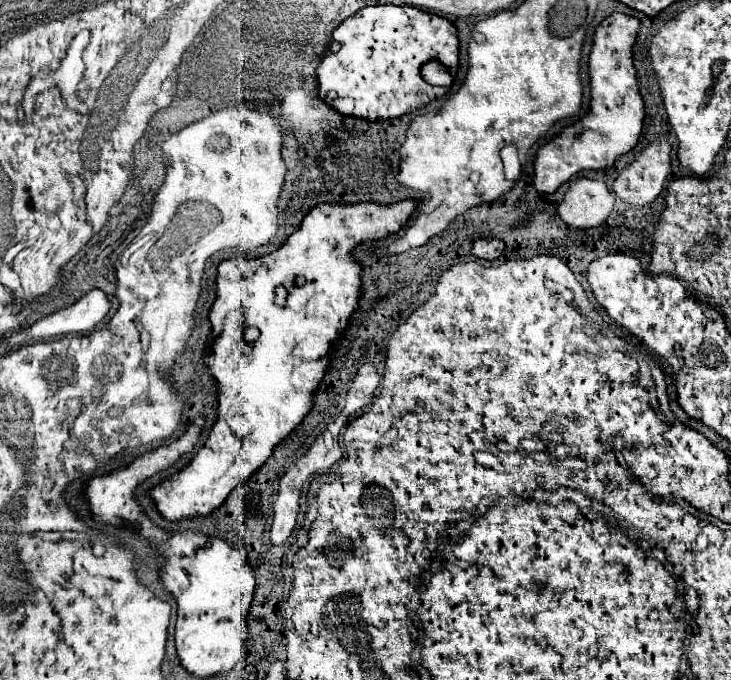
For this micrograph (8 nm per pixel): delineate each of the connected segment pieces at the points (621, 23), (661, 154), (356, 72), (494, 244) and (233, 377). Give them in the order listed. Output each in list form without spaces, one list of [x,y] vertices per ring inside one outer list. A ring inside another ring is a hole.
[[[611,14],[595,28],[595,42],[589,54],[589,84],[591,84],[591,108],[585,114],[583,132],[581,122],[569,126],[561,136],[549,140],[537,150],[533,162],[533,184],[539,192],[555,192],[573,174],[581,170],[599,170],[613,166],[613,162],[635,148],[645,108],[639,94],[635,68],[633,68],[633,44],[639,30],[639,20],[625,14]]]
[[[667,140],[645,148],[639,158],[635,158],[633,164],[629,164],[613,182],[611,188],[615,196],[633,206],[651,204],[665,188],[665,180],[671,168],[669,152],[671,146]]]
[[[367,6],[355,12],[351,18],[343,20],[339,28],[331,34],[331,42],[339,44],[337,52],[325,52],[319,68],[317,68],[317,84],[319,84],[319,98],[325,104],[335,108],[343,116],[355,116],[363,120],[383,120],[383,118],[397,118],[407,112],[413,112],[431,100],[443,96],[447,88],[427,84],[421,76],[421,66],[425,64],[425,46],[429,46],[431,58],[439,60],[445,68],[449,68],[451,76],[457,74],[459,62],[459,40],[457,28],[437,14],[411,8],[411,6]]]
[[[487,238],[487,240],[477,240],[473,244],[473,256],[477,258],[483,258],[483,260],[495,260],[501,256],[505,248],[505,242],[503,240],[497,240],[497,238]]]
[[[403,200],[391,206],[373,202],[321,204],[305,216],[299,230],[291,234],[279,250],[261,258],[231,258],[219,264],[219,274],[215,280],[217,296],[209,312],[209,350],[203,356],[203,364],[217,386],[217,422],[213,424],[205,446],[191,458],[191,462],[147,492],[165,520],[179,522],[213,514],[225,502],[229,492],[247,480],[273,454],[279,440],[301,424],[311,410],[313,392],[329,368],[329,352],[333,350],[331,344],[357,310],[357,300],[361,296],[361,266],[351,256],[353,248],[361,242],[385,238],[397,232],[413,210],[413,200]],[[279,286],[287,290],[287,308],[279,308],[273,302]],[[247,326],[261,330],[261,336],[253,346],[247,346],[243,338],[243,330]]]

